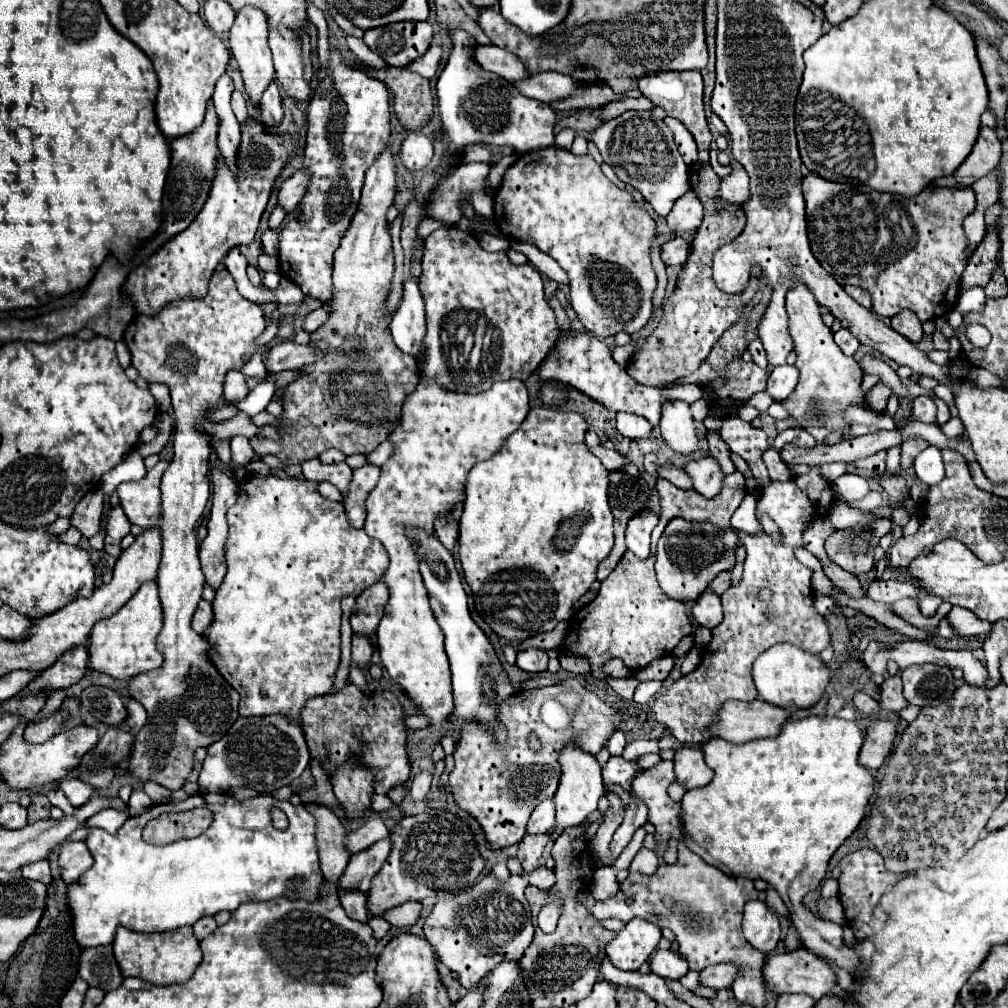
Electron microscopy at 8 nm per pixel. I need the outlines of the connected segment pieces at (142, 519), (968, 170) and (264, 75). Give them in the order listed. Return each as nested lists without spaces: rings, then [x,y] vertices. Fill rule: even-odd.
[[[160,460],[142,480],[130,480],[122,482],[116,492],[120,496],[120,504],[124,508],[124,514],[132,524],[146,528],[158,526],[160,522],[160,478],[166,470],[168,462]]]
[[[982,128],[974,144],[974,150],[962,162],[962,166],[954,172],[956,182],[960,186],[972,186],[978,178],[986,176],[998,166],[1000,154],[1002,154],[1002,144],[996,138],[996,132],[992,128]]]
[[[242,8],[236,14],[234,26],[230,28],[230,50],[240,66],[248,100],[258,108],[264,88],[268,88],[268,84],[274,80],[272,54],[268,48],[268,22],[266,22],[266,16],[258,8]]]

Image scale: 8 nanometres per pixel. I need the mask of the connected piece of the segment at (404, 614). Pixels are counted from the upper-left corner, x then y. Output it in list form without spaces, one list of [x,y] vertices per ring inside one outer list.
[[[422,378],[404,402],[400,424],[388,436],[394,450],[382,466],[378,486],[366,498],[368,516],[364,532],[378,538],[390,556],[390,566],[380,578],[390,590],[390,600],[376,630],[376,646],[388,674],[432,720],[434,734],[420,744],[420,750],[436,746],[442,730],[440,724],[452,714],[454,702],[444,634],[428,604],[428,594],[418,572],[418,558],[410,540],[404,536],[404,526],[418,526],[434,532],[434,518],[464,502],[470,468],[474,468],[476,462],[492,458],[508,436],[520,428],[528,410],[528,392],[522,380],[496,382],[490,390],[468,396],[444,392],[434,380]]]

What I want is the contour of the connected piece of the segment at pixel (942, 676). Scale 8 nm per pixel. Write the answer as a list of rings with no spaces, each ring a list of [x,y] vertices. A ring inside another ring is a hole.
[[[916,664],[902,672],[904,680],[904,698],[908,704],[936,706],[948,700],[954,690],[954,676],[950,668],[936,666],[936,664]]]

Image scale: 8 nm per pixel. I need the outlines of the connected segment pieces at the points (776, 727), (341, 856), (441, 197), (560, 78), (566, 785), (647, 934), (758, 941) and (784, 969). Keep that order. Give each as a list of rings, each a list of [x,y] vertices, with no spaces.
[[[728,700],[718,716],[720,720],[710,728],[710,732],[728,742],[742,744],[746,740],[778,736],[782,724],[790,718],[790,712],[764,700]]]
[[[306,804],[308,812],[312,812],[316,820],[316,844],[318,844],[318,856],[324,880],[338,884],[346,864],[348,864],[348,850],[344,848],[344,836],[346,830],[340,822],[340,818],[326,806],[320,804]]]
[[[472,162],[454,168],[448,174],[448,180],[440,184],[440,192],[436,192],[436,200],[432,200],[432,212],[428,218],[440,220],[448,226],[456,224],[462,218],[462,196],[470,196],[470,206],[476,214],[484,218],[494,216],[494,198],[484,192],[484,178],[488,176],[490,166]]]
[[[558,72],[534,74],[534,76],[528,76],[528,80],[514,82],[512,86],[518,92],[522,92],[524,96],[546,102],[546,104],[550,104],[552,100],[558,100],[558,98],[566,98],[578,88],[584,88],[582,84],[574,84],[570,76],[564,76]]]
[[[566,744],[560,750],[558,760],[560,760],[562,776],[560,776],[560,784],[558,784],[558,790],[556,790],[552,800],[556,804],[556,828],[564,830],[564,828],[578,826],[580,822],[584,822],[586,816],[598,808],[598,800],[604,796],[606,790],[604,790],[600,764],[598,764],[596,756],[586,754],[576,744]]]
[[[634,918],[606,946],[606,954],[616,968],[638,970],[644,962],[648,962],[660,938],[662,934],[658,926],[648,920]]]
[[[760,900],[748,902],[742,920],[742,934],[756,950],[770,954],[780,940],[780,922],[774,912]]]
[[[804,948],[766,958],[762,966],[762,976],[764,984],[776,994],[808,994],[814,1000],[820,1000],[832,990],[832,986],[836,986],[836,974],[832,972],[832,968],[822,958]]]

